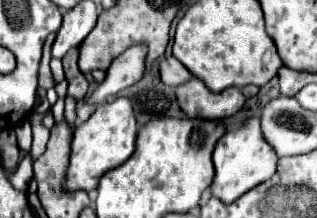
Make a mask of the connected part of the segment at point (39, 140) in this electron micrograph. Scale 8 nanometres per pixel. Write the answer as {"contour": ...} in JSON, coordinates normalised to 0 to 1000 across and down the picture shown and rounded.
{"contour":[[[110,518],[104,537],[98,537],[98,573],[104,573],[104,665],[98,665],[98,720],[104,729],[117,729],[136,693],[142,693],[142,665],[148,665],[148,647],[155,647],[155,601],[129,573],[129,546],[142,523],[123,528],[123,518]]]}

